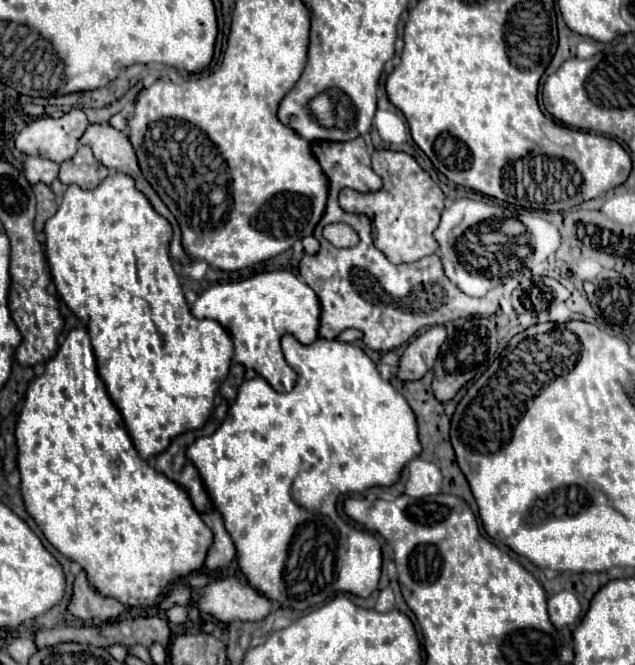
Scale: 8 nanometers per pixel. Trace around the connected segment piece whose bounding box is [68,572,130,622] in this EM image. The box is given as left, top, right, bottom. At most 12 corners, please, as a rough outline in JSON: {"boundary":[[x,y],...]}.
{"boundary":[[86,572],[74,580],[68,610],[88,622],[116,618],[128,612],[116,598],[102,596]]}

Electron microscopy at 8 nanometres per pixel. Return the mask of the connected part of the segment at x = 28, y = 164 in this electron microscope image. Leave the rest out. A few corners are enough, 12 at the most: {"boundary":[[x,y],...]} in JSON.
{"boundary":[[24,156],[22,174],[34,186],[50,186],[58,178],[58,164]]}

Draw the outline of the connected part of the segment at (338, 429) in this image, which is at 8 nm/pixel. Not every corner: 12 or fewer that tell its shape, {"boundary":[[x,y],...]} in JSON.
{"boundary":[[284,334],[188,458],[248,584],[368,598],[342,494],[392,486],[416,416],[354,344]]}

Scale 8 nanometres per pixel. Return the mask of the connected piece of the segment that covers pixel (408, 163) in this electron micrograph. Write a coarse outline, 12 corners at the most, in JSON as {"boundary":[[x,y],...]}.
{"boundary":[[374,150],[382,188],[340,192],[392,264],[438,250],[438,184],[406,152]]}

